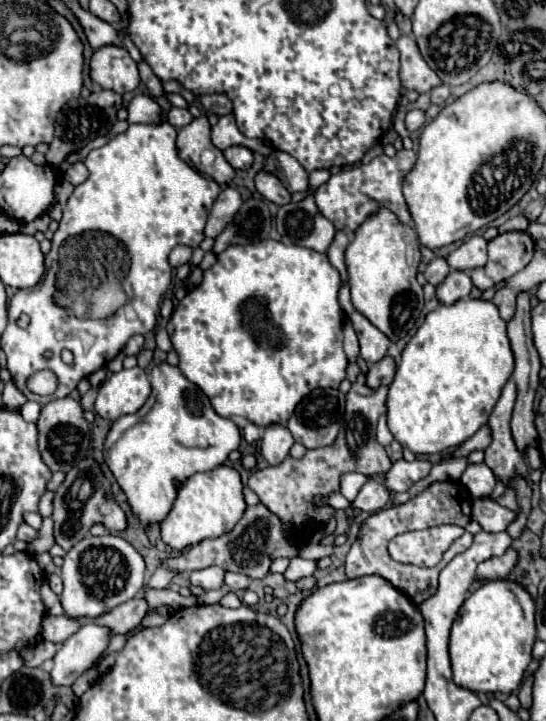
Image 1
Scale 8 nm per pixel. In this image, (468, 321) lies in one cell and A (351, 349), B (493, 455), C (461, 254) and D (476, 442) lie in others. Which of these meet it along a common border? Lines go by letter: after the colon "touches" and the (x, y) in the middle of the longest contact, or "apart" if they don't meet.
A: apart
B: touches (497, 401)
C: apart
D: touches (468, 438)

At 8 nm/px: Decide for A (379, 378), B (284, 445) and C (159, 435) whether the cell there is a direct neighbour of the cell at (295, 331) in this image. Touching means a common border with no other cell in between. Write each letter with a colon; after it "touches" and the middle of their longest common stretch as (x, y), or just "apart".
A: apart
B: touches (275, 423)
C: touches (204, 393)

